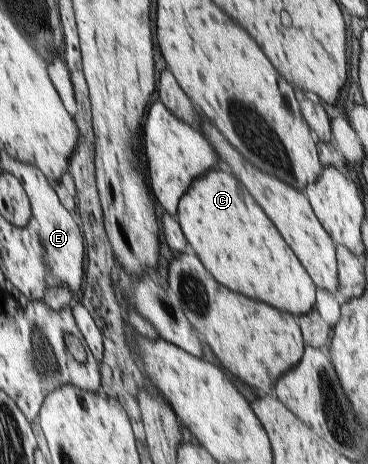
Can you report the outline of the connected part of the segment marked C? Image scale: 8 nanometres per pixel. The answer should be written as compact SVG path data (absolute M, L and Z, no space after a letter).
M216 168L206 171L203 177L196 177L179 200L176 215L188 250L203 257L203 265L211 269L211 277L215 277L215 281L219 281L220 285L236 294L287 312L295 318L312 311L313 301L316 301L313 299L313 281L275 226L233 174Z

